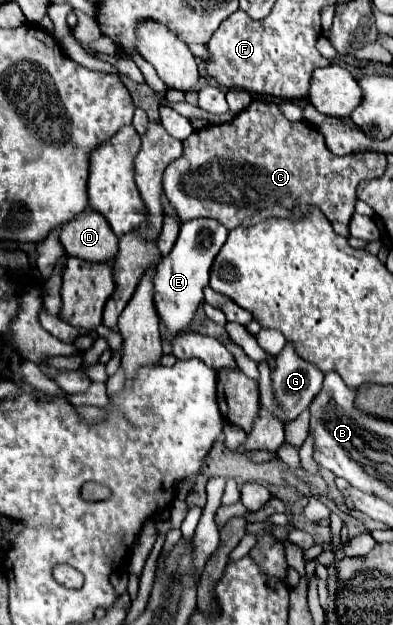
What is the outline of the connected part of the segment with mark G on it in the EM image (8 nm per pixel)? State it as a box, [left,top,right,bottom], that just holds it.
[270,344,324,424]

